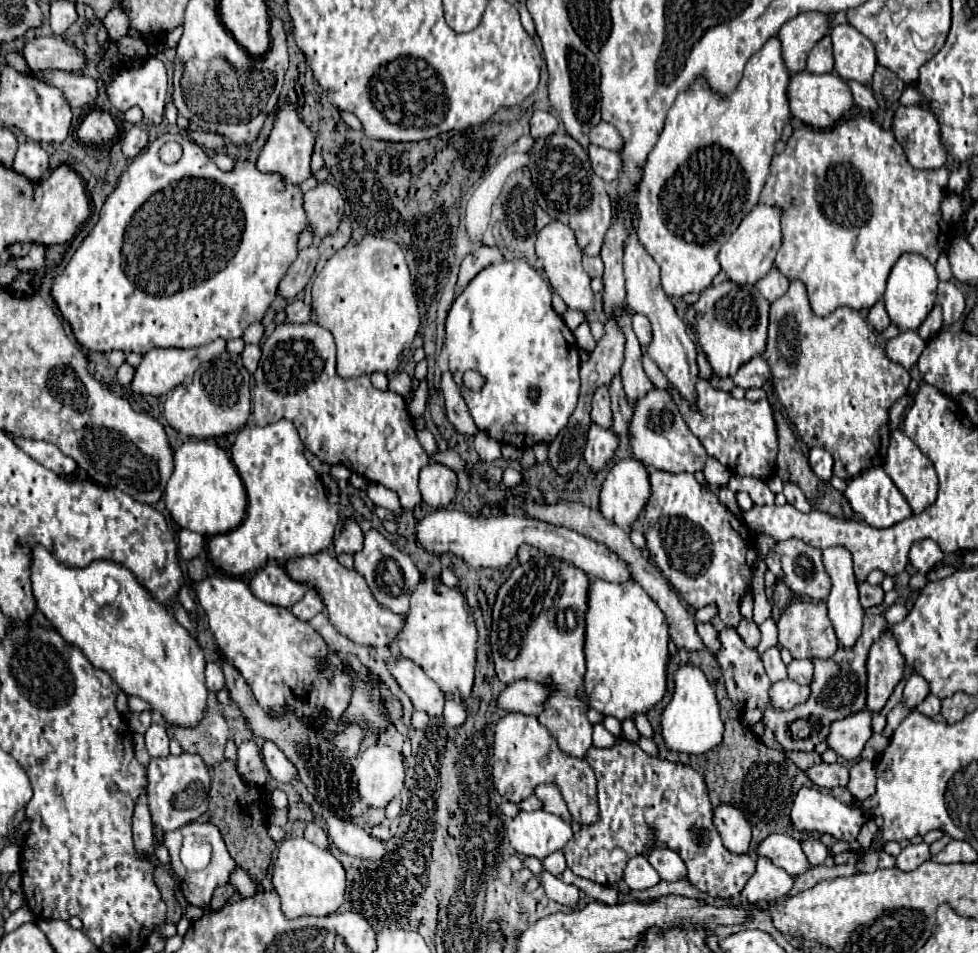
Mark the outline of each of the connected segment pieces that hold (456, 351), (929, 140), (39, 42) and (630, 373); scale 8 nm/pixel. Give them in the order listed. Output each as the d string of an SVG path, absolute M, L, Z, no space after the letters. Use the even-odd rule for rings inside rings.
M504 260L478 272L476 278L470 280L470 284L464 288L464 292L456 296L452 308L448 310L444 346L450 356L450 372L454 382L460 386L478 430L486 432L498 442L518 442L518 446L552 442L576 408L580 392L578 348L570 328L564 324L562 316L554 312L550 298L552 288L540 272L522 260ZM466 370L476 370L486 380L480 392L474 392L462 384L462 374ZM536 386L540 388L540 398L538 402L530 402L528 394Z
M900 106L892 118L892 134L902 142L908 162L918 170L938 170L946 164L938 120L926 108Z
M34 38L24 44L20 50L28 68L38 70L66 70L76 72L84 66L86 58L74 46L58 38Z
M622 308L622 310L614 312L614 318L618 318L618 324L622 326L622 330L626 334L626 358L624 358L624 364L620 370L620 378L622 378L622 386L624 386L628 402L634 406L638 402L638 398L642 398L654 386L642 370L642 350L636 340L636 334L632 330L630 316Z

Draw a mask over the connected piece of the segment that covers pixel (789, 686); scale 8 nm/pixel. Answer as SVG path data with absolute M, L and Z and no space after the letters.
M782 680L772 684L770 688L770 700L776 708L782 710L790 710L796 704L806 702L806 698L810 698L810 686L800 686L794 680Z

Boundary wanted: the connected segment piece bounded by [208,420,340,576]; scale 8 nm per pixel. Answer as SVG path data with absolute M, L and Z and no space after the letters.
M278 420L264 428L244 426L232 446L232 462L248 492L248 518L244 518L238 528L208 538L208 550L214 564L218 564L230 576L240 576L244 572L262 568L270 558L286 562L294 556L316 554L332 546L332 538L340 522L338 504L330 504L326 500L320 476L304 458L304 444L290 420Z

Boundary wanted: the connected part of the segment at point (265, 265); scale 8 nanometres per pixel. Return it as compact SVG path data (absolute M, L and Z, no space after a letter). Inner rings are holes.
M162 134L152 144L148 144L148 148L144 152L140 152L132 160L132 164L120 174L120 178L116 180L116 188L106 198L106 202L100 210L98 222L94 224L90 234L86 234L82 244L76 248L70 262L66 264L66 268L52 278L50 296L54 298L54 302L56 302L58 310L62 312L64 320L68 320L78 344L82 348L86 348L88 352L122 350L122 352L138 352L138 354L144 356L152 348L198 348L198 346L210 344L216 338L224 338L224 340L240 338L250 324L260 322L264 318L264 312L268 310L270 302L276 298L278 282L284 278L288 266L298 256L298 248L296 248L298 234L306 226L308 226L308 222L306 222L306 212L304 212L304 206L302 206L300 186L294 186L294 184L286 182L280 174L262 174L256 168L256 164L248 162L248 160L236 162L230 172L224 172L190 138L186 138L182 134ZM168 140L176 140L184 150L182 158L176 164L164 164L158 158L160 146Z

